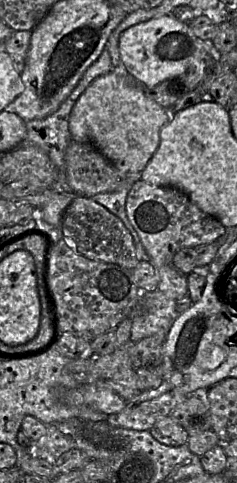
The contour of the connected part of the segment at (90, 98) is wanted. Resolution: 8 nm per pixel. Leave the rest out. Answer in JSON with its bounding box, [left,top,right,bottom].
[69,65,171,173]

